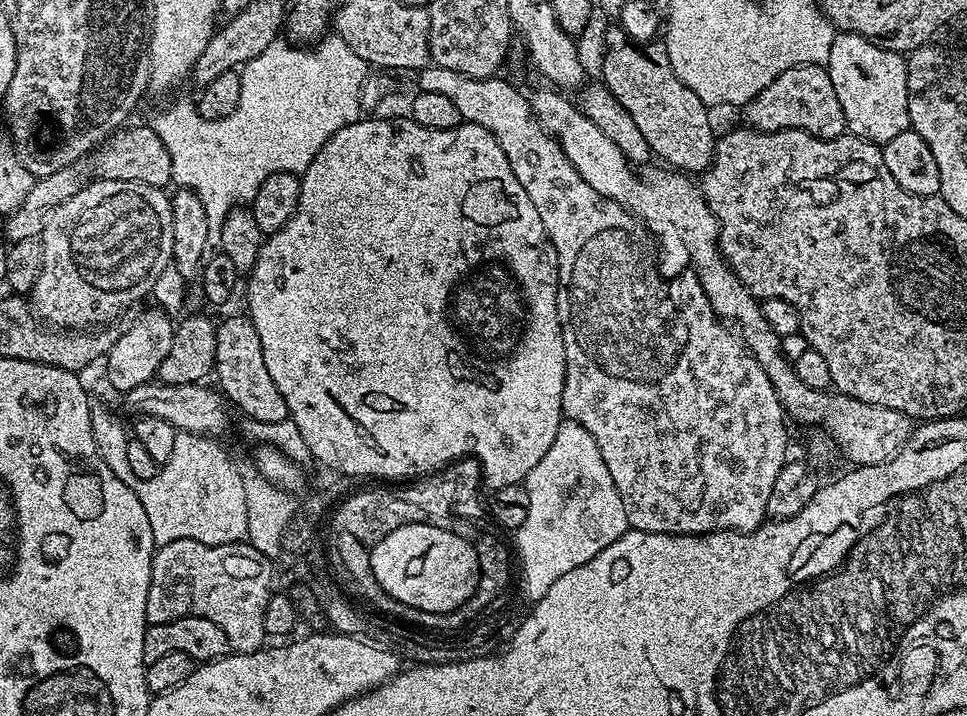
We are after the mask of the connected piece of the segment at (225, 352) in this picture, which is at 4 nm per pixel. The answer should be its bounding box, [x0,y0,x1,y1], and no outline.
[215,315,289,423]

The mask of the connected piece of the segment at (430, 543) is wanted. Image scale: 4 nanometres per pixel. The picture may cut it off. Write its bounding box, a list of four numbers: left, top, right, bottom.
[370,522,482,613]

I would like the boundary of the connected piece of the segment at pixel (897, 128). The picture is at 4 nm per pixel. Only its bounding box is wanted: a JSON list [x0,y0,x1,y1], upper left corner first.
[826,31,909,146]

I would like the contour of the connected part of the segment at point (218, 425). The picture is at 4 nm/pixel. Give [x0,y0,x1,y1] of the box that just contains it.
[123,382,229,437]

